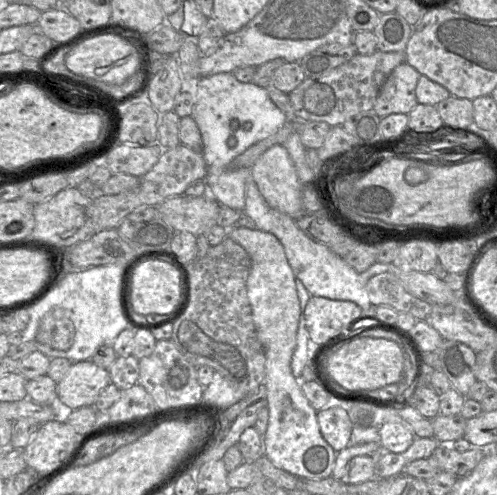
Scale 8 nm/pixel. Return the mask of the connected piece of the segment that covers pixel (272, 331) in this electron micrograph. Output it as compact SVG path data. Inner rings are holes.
M235 226L228 237L241 245L250 257L250 272L246 282L258 339L265 357L264 386L267 393L269 420L263 436L265 456L275 467L299 479L325 479L332 476L337 452L323 438L317 412L302 392L300 380L291 371L291 359L296 347L300 302L295 275L287 261L280 241L269 232Z

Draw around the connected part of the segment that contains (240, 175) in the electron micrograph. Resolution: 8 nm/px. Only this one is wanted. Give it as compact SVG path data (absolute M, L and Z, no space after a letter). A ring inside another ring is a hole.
M218 73L199 77L196 81L185 81L184 89L188 90L193 97L192 117L196 121L202 136L202 154L207 165L205 182L209 186L209 194L221 206L243 211L246 184L249 179L252 179L251 171L250 169L232 169L230 164L250 146L277 132L287 122L287 117L271 100L266 88L253 82L241 82L232 73ZM230 136L234 136L237 140L235 147L229 147L227 144Z

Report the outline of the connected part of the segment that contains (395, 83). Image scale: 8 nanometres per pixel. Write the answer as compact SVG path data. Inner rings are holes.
M406 61L396 66L379 91L374 112L379 117L392 113L408 114L418 104L416 86L420 76Z

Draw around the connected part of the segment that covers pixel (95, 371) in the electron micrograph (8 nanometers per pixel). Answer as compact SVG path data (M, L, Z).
M91 360L73 362L64 377L57 383L58 399L72 410L94 407L102 390L111 383L107 369Z

